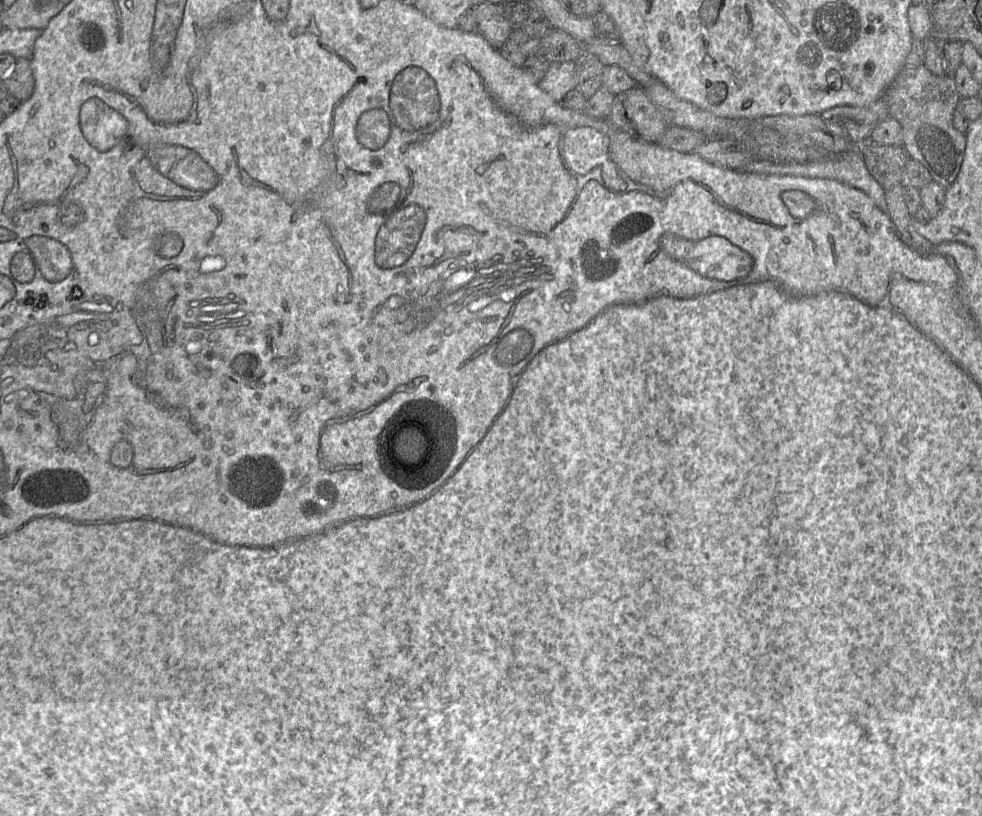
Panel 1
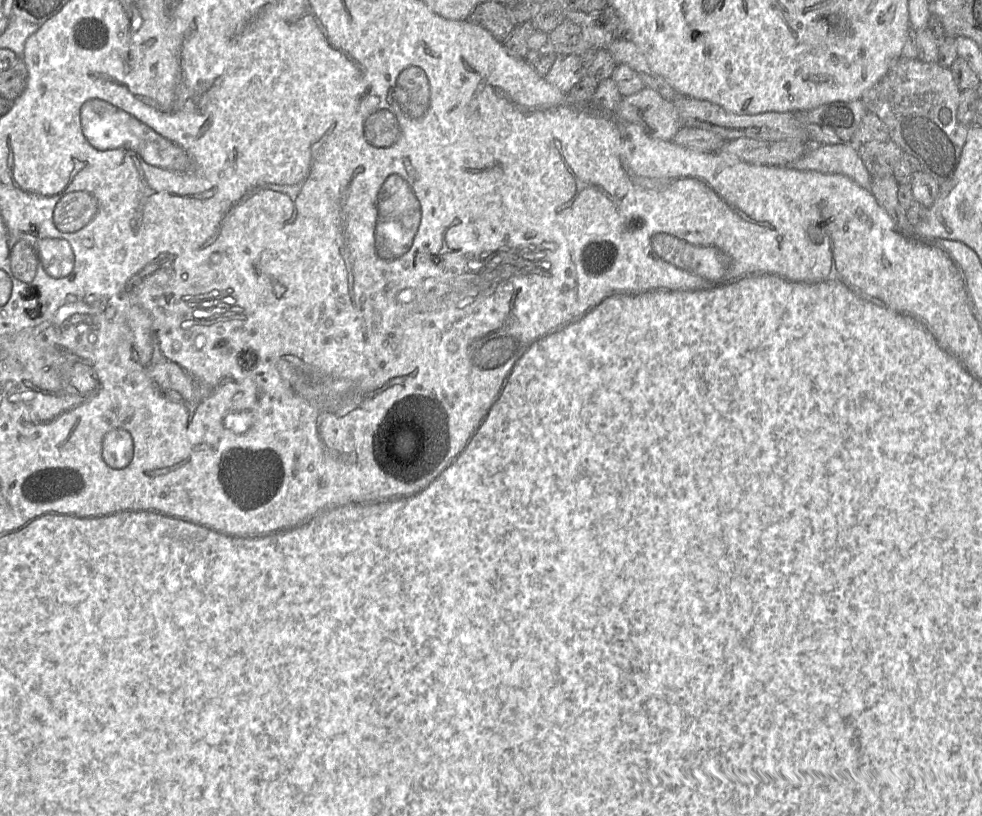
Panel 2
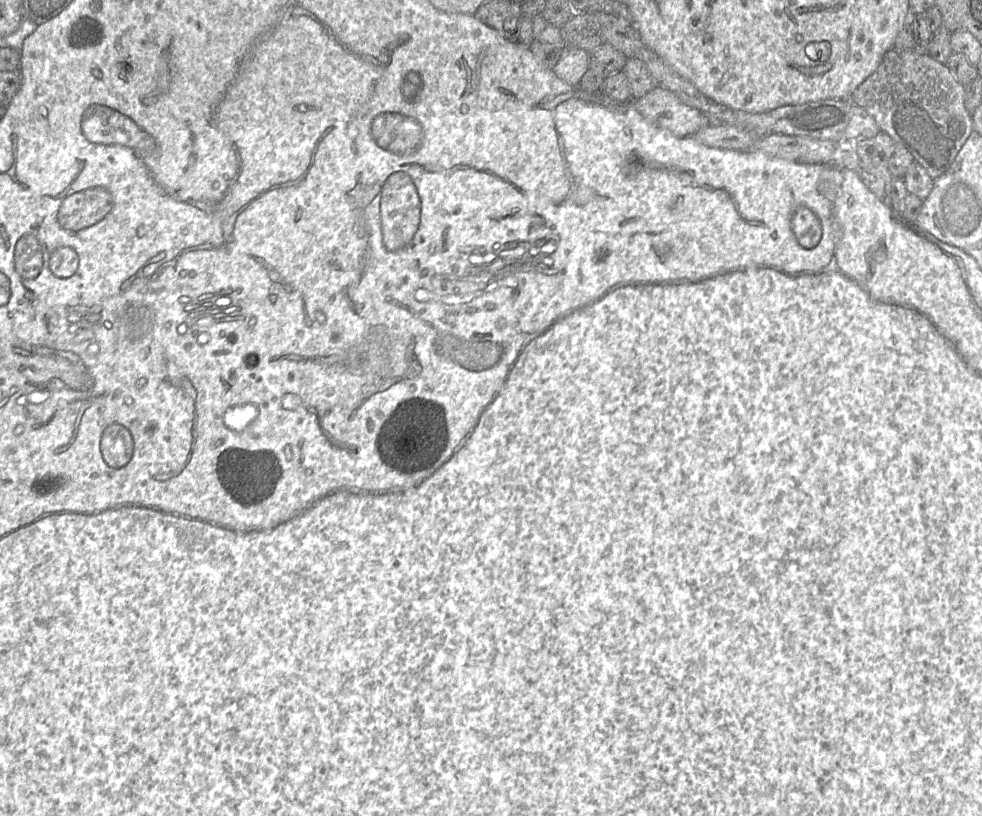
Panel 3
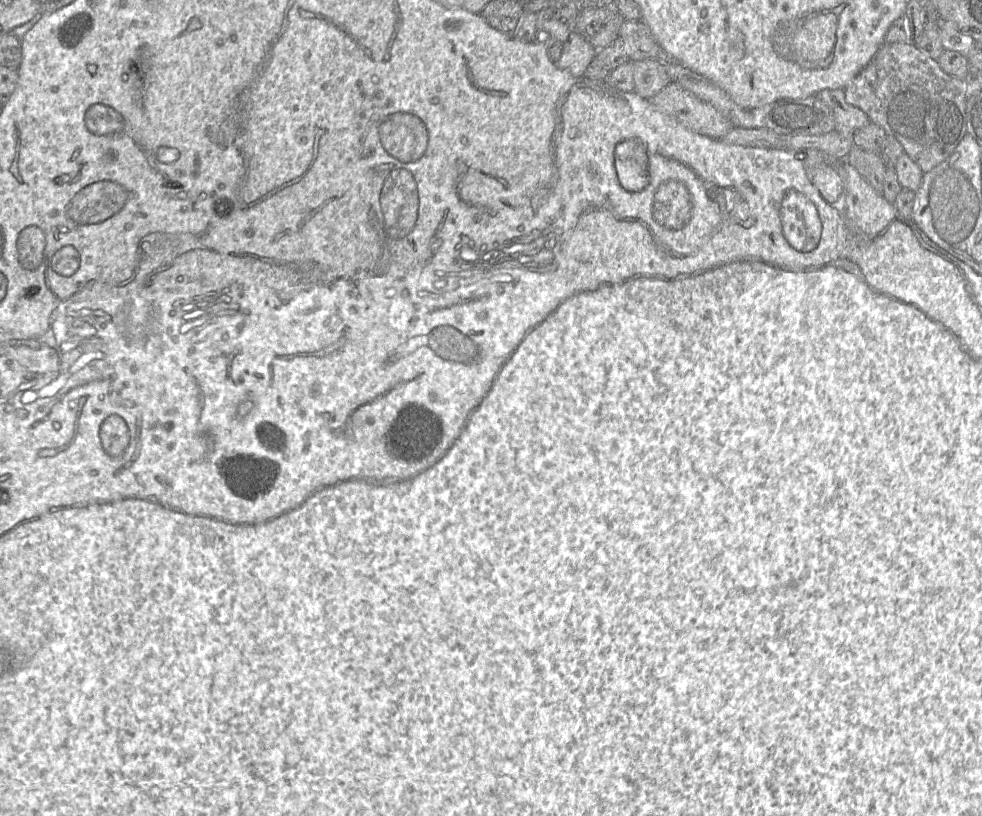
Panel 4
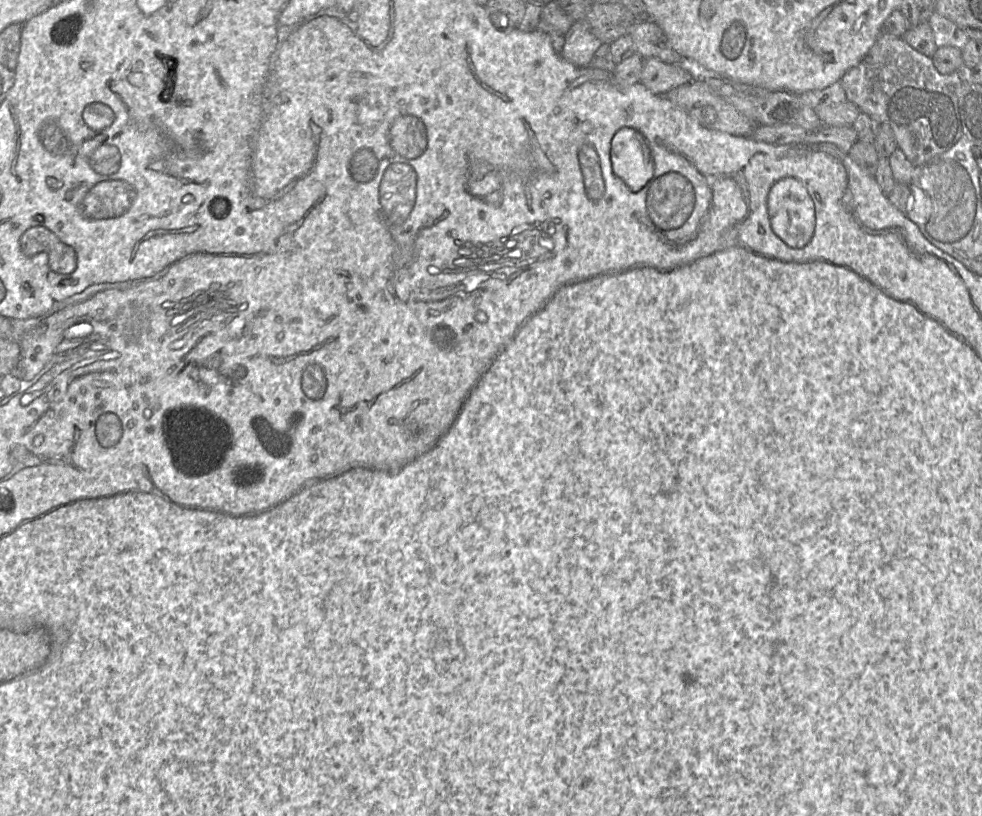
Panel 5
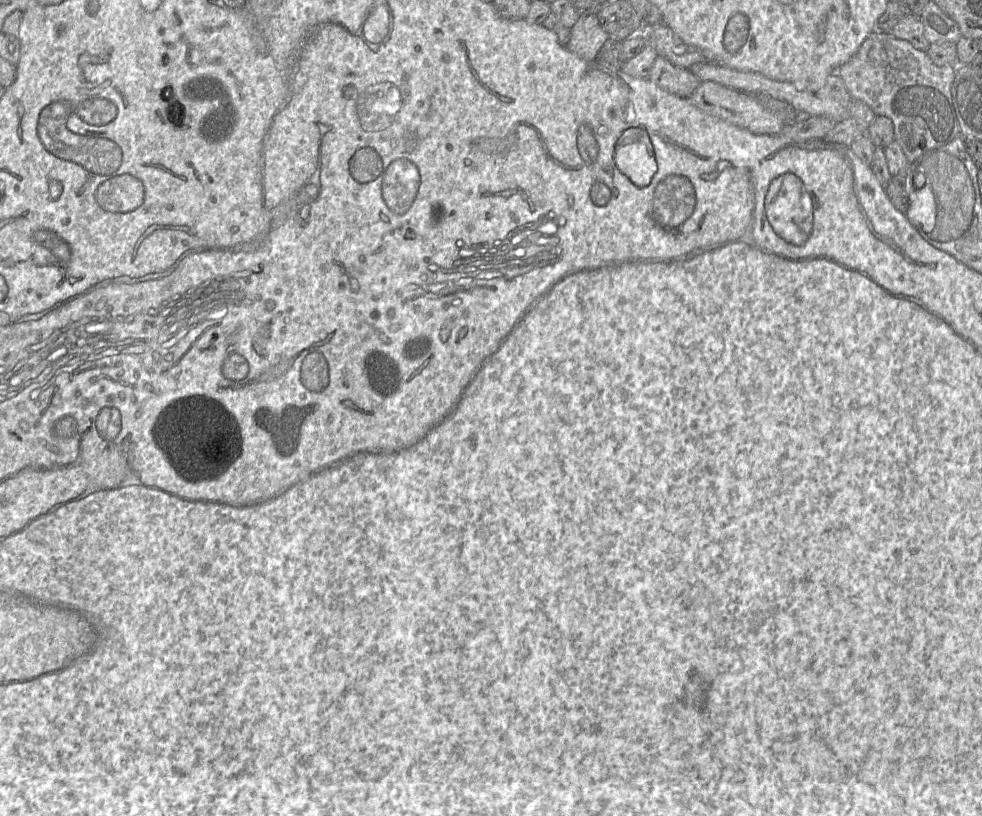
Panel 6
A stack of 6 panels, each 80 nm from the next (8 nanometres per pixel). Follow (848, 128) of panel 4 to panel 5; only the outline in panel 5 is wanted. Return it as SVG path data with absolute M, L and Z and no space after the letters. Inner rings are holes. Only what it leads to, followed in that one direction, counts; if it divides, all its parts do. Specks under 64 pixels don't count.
M840 82L822 90L802 92L800 96L815 111L824 126L853 126L860 113L857 106L847 99Z

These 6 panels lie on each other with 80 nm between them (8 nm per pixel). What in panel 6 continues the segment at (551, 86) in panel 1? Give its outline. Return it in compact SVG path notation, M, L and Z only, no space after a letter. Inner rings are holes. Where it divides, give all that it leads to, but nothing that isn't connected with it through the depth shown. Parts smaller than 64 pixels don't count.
M596 14L580 15L571 28L566 48L582 60L594 61L608 38L609 35L600 25Z

